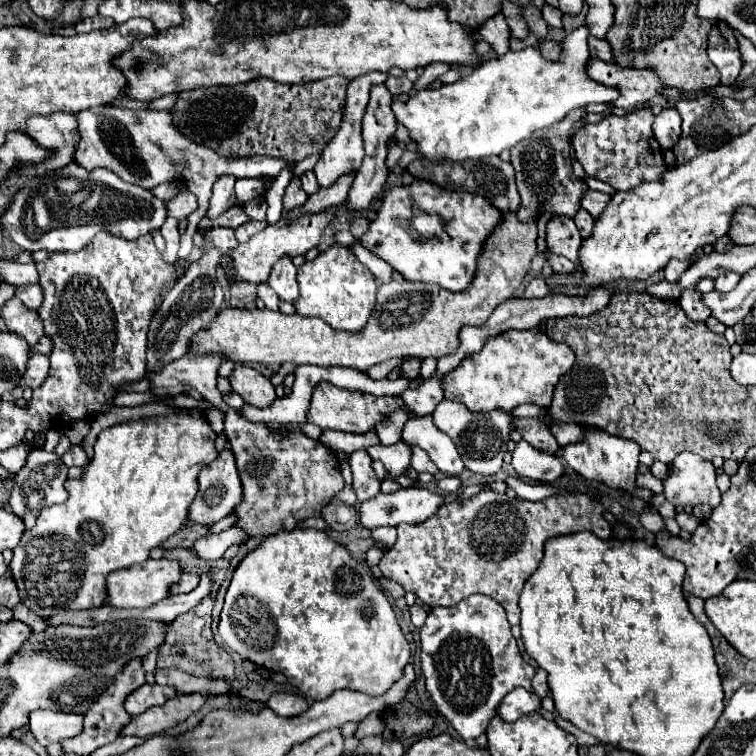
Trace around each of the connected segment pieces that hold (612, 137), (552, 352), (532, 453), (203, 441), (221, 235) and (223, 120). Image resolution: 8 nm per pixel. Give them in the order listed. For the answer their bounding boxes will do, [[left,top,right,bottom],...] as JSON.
[[573,108,667,191],[443,329,575,411],[513,441,565,483],[11,409,219,617],[209,227,237,263],[171,77,349,161]]

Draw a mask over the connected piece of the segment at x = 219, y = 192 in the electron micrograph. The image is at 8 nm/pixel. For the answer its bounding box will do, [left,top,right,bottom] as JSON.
[207,175,237,219]

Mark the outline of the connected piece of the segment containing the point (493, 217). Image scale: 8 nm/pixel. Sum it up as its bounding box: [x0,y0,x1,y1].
[361,179,501,291]

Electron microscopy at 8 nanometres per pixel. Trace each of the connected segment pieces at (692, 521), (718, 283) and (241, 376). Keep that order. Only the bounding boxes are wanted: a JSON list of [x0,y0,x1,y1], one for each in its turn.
[[677,511,701,533],[715,273,739,293],[229,365,275,407]]

